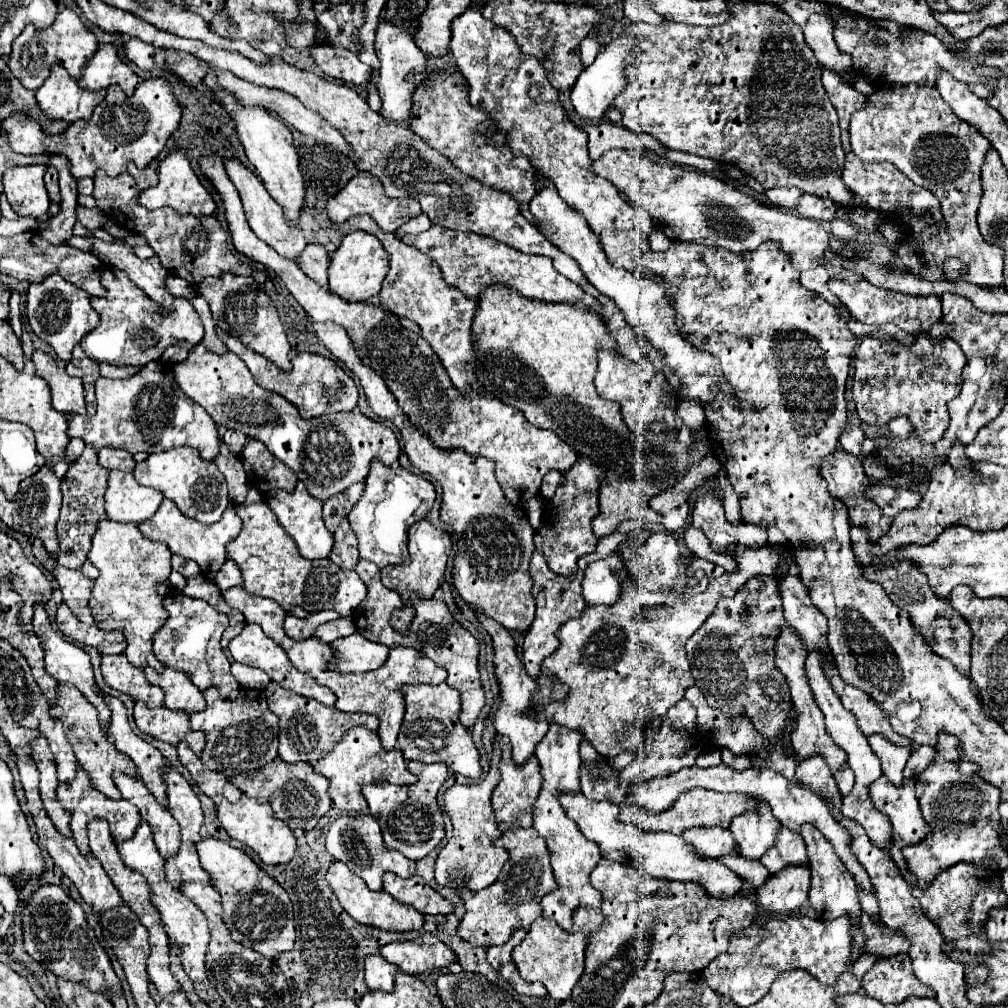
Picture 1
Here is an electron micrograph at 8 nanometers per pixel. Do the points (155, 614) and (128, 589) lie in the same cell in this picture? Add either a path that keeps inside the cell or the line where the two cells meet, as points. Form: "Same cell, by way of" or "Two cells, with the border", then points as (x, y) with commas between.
Same cell, by way of (143, 598)

